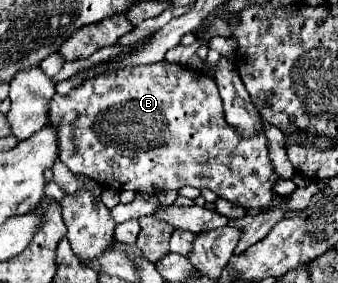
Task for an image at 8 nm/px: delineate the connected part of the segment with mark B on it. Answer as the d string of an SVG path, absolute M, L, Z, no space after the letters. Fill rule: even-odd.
M167 60L115 70L85 82L67 96L55 94L49 120L59 136L59 160L73 174L87 176L103 188L143 194L159 194L183 186L209 188L217 196L249 210L261 210L273 200L273 184L279 178L273 174L265 134L261 132L243 140L235 128L223 120L223 102L219 100L217 84L205 72L195 72Z

